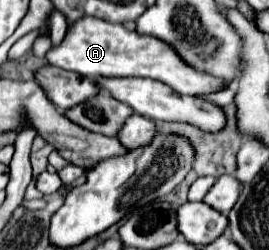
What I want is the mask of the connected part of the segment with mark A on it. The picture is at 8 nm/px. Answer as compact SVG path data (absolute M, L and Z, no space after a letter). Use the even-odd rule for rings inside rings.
M85 16L81 20L75 20L73 24L67 26L67 34L61 44L53 46L45 54L47 62L79 72L83 76L141 76L141 78L153 78L159 80L179 94L211 94L223 90L223 80L211 76L211 74L201 74L193 70L189 64L185 64L169 44L163 40L157 40L153 36L145 36L139 32L127 30L123 24L113 24L101 18Z

